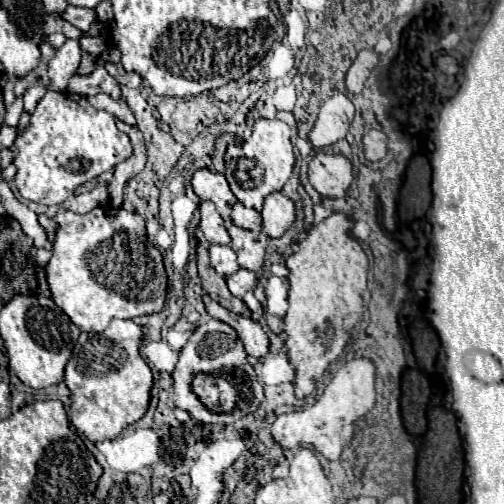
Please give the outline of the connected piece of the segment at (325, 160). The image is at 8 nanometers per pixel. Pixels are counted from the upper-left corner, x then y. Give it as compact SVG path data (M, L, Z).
M318 152L308 166L308 180L320 196L342 198L352 182L352 164L344 156Z

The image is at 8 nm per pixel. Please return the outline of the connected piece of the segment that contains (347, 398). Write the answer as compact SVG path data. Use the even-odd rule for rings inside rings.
M354 358L346 362L330 380L324 394L316 400L316 404L276 418L276 422L272 424L274 442L282 450L294 450L300 444L302 446L312 444L314 450L320 452L326 460L338 460L342 454L342 440L340 440L342 426L352 424L360 416L360 410L370 410L374 406L376 400L374 372L376 372L374 364L368 358Z

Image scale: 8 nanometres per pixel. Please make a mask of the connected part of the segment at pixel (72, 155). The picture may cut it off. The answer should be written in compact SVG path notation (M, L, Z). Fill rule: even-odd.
M46 92L30 126L14 140L12 148L16 150L12 164L18 168L14 182L20 196L44 206L62 204L78 186L132 156L130 140L116 128L114 116L92 108L84 96L68 92Z

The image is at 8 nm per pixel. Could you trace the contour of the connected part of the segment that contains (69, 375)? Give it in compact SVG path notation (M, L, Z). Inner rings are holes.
M112 320L106 328L106 338L82 332L72 350L64 374L64 382L72 392L70 422L94 444L116 438L148 410L152 372L138 352L140 342L142 328L138 324L132 320Z

